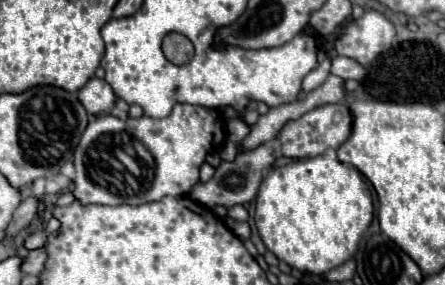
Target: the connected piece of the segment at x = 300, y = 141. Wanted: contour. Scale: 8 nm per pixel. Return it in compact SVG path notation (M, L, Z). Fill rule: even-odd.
M326 104L306 112L302 118L288 122L280 132L280 150L288 158L312 158L324 154L328 148L344 144L352 132L352 112L346 104Z

